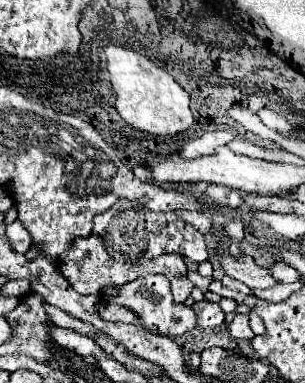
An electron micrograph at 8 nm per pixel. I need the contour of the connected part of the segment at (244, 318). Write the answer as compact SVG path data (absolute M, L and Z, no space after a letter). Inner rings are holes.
M236 313L234 321L228 325L228 333L232 339L252 339L254 333L250 329L250 323L248 323L248 315L242 315L242 313Z

